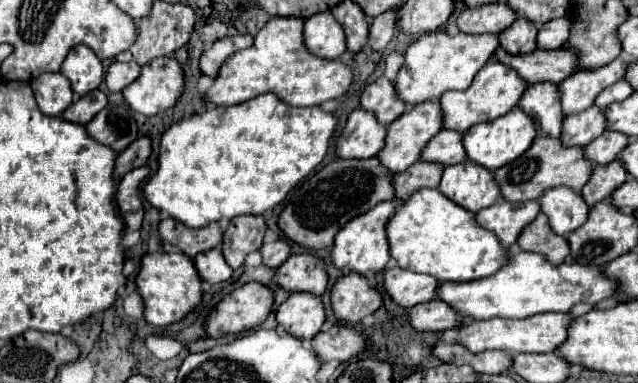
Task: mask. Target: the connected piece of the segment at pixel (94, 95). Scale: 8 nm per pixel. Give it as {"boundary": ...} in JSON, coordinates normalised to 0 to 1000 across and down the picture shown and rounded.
{"boundary":[[[157,232],[141,238],[138,248],[125,253],[122,264],[116,264],[100,295],[97,305],[110,321],[119,326],[135,326],[150,295],[157,295],[166,279],[166,248]]]}

